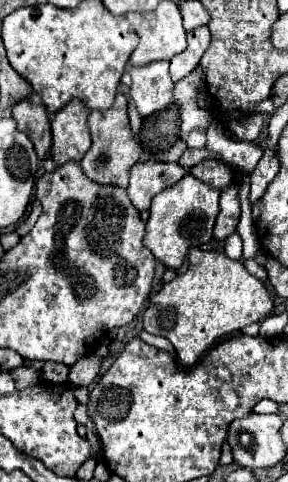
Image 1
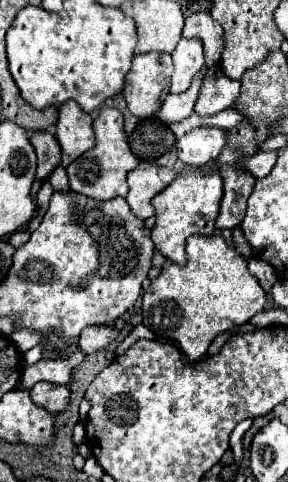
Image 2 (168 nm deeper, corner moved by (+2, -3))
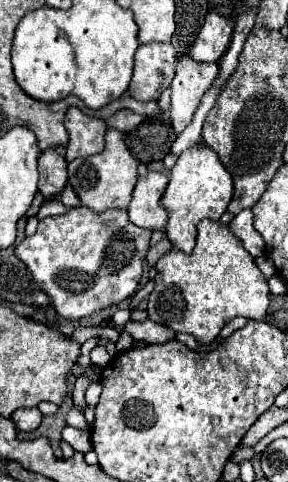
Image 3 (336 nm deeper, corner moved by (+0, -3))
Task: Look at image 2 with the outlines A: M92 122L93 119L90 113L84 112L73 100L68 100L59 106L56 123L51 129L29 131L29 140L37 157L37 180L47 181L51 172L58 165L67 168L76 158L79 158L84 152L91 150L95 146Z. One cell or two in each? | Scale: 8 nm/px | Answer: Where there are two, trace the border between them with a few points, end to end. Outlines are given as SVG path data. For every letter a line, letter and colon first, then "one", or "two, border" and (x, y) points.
A: two, border (51, 129), (59, 145), (61, 164)

